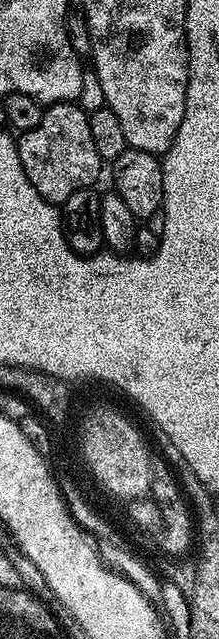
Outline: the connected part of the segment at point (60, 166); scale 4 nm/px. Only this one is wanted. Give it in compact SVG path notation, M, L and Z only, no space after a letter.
M75 101L50 104L41 117L41 125L22 132L17 139L25 177L29 177L33 189L37 189L37 193L41 193L41 197L47 203L62 205L66 199L73 197L73 193L77 193L82 187L91 187L94 179L99 175L101 160L97 148L93 146L93 137L89 133L89 115L86 110L83 112L78 107L79 105Z

